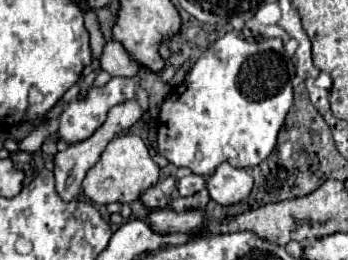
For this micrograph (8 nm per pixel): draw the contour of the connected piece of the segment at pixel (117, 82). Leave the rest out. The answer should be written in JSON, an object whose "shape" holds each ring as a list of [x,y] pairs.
{"shape":[[[111,78],[103,88],[93,86],[83,100],[71,102],[59,116],[57,136],[65,144],[87,140],[107,118],[107,112],[125,100],[135,98],[135,82],[131,78]]]}

